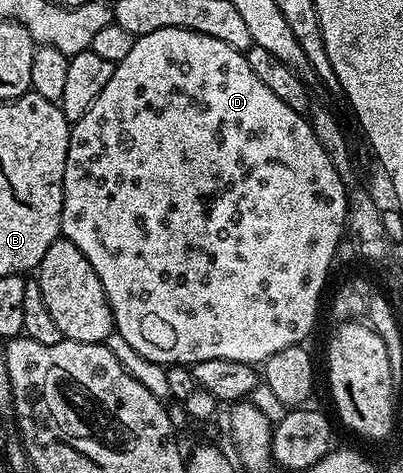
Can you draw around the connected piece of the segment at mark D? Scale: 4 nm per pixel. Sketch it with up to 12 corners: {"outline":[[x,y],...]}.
{"outline":[[141,34],[60,232],[146,360],[316,326],[338,174],[241,51]]}

